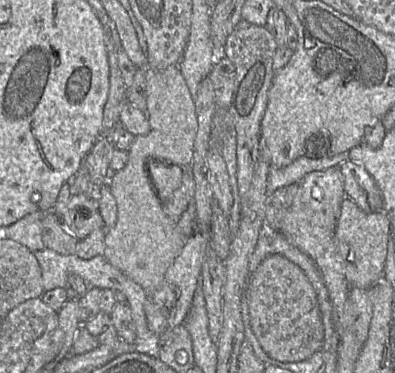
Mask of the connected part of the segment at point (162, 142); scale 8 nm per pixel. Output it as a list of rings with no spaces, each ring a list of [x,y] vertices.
[[[178,65],[170,66],[162,71],[148,67],[144,69],[146,74],[146,114],[150,130],[146,135],[135,136],[128,149],[128,160],[125,167],[117,171],[107,182],[116,200],[117,220],[112,228],[106,229],[103,256],[111,265],[139,284],[149,296],[160,286],[166,271],[184,247],[187,237],[178,229],[177,221],[172,220],[166,214],[163,201],[157,195],[152,184],[147,164],[150,160],[157,160],[183,168],[190,167],[198,122],[193,97]]]

